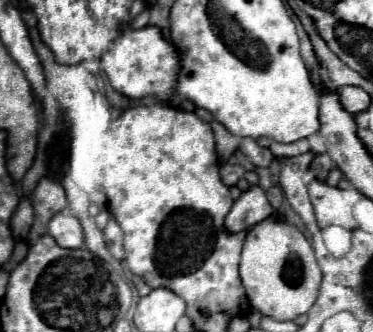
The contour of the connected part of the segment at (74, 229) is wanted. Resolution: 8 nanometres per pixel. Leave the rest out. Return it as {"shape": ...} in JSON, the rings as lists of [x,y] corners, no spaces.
{"shape":[[[58,212],[48,222],[48,234],[62,248],[82,248],[82,226],[68,212]]]}

